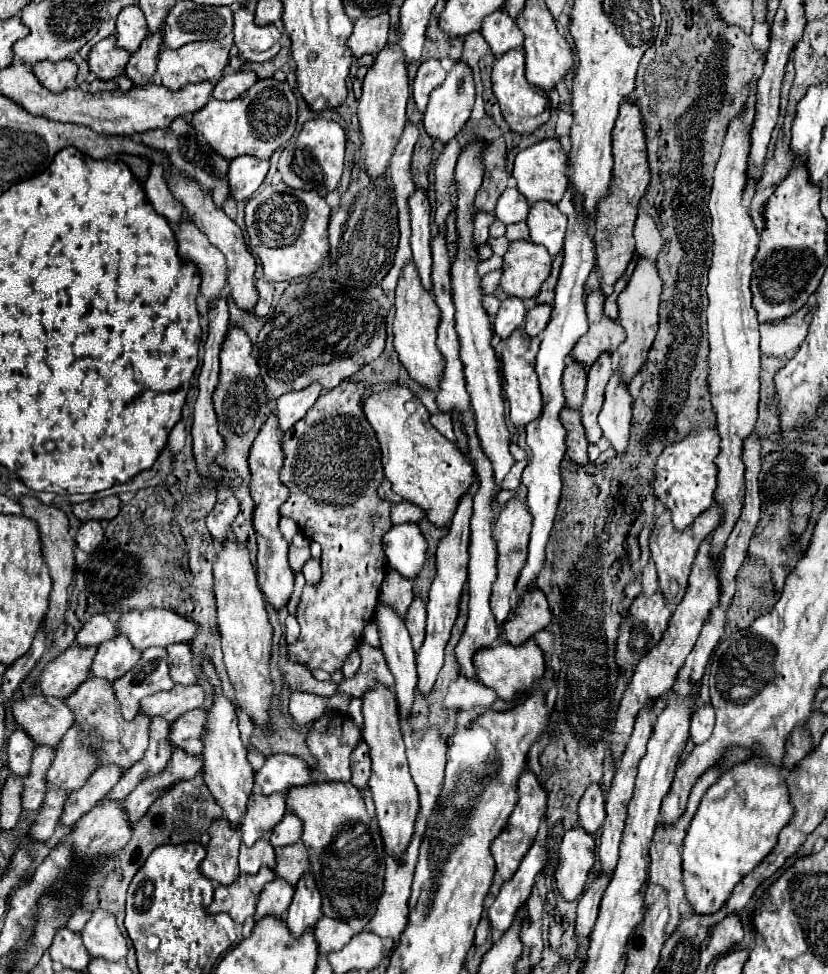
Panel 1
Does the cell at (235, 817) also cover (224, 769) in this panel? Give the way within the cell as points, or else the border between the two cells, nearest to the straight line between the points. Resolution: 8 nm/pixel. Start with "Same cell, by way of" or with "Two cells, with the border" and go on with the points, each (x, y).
Same cell, by way of (229, 810), (228, 802)

